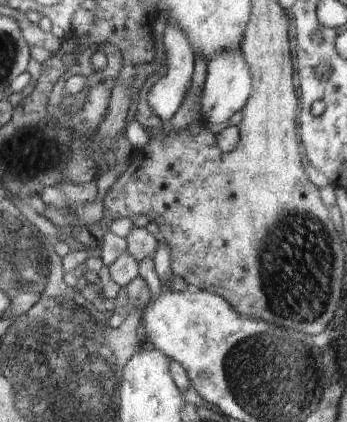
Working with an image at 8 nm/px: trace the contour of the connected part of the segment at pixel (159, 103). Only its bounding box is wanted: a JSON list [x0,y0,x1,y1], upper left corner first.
[146,22,195,123]

